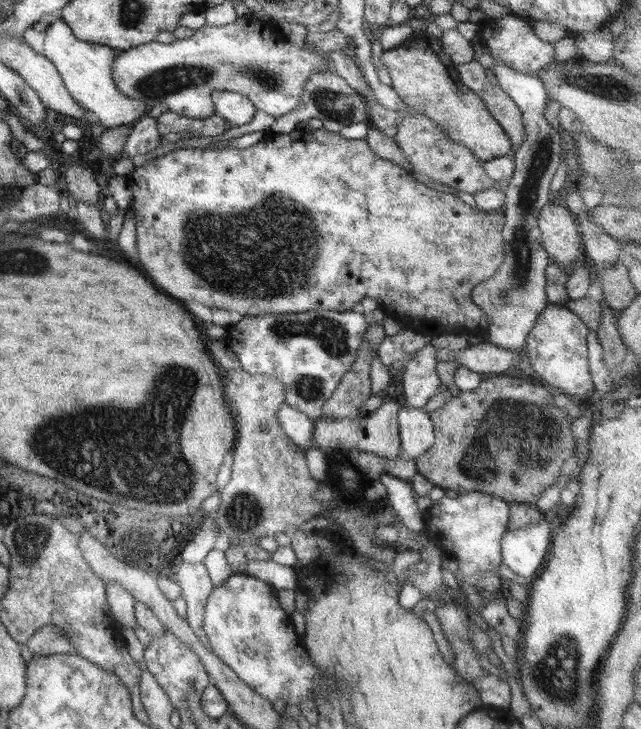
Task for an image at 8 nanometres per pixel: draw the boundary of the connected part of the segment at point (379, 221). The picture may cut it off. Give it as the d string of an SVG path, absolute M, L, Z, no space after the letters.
M296 128L291 133L288 134L268 134L264 140L258 142L255 145L252 145L248 148L238 149L237 147L222 147L221 149L200 149L193 147L182 147L181 149L174 149L171 152L168 152L160 157L155 159L148 159L143 162L142 165L135 167L135 169L127 176L128 184L132 193L132 204L129 206L130 209L134 211L135 221L136 221L136 246L139 256L139 261L142 262L144 270L151 281L153 281L160 290L164 290L166 294L174 296L178 302L188 303L188 301L193 301L213 309L224 309L229 311L236 311L244 316L266 316L266 315L280 315L288 313L302 313L309 312L312 310L328 310L336 312L345 312L351 311L359 307L361 300L363 298L373 298L378 301L378 304L381 306L386 306L388 310L392 310L397 319L399 319L403 324L407 326L412 326L413 328L420 328L422 324L424 326L438 326L441 327L441 332L456 332L457 334L470 336L486 336L486 331L488 331L488 326L490 324L490 317L484 312L480 307L472 300L472 288L480 284L484 280L492 278L496 271L499 269L499 266L504 262L505 259L505 240L503 239L503 226L505 223L505 218L502 211L494 211L485 213L479 209L466 204L461 198L458 198L458 195L446 194L438 190L434 190L426 184L420 183L414 176L411 171L408 171L399 165L393 164L390 160L378 157L368 143L365 140L348 140L347 138L342 138L338 133L333 133L331 131L326 131L324 128L316 129L313 132L309 130L304 130L302 128Z

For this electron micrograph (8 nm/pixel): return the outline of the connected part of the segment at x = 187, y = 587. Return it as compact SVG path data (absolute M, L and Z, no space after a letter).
M183 563L179 565L176 584L181 588L181 597L187 604L187 623L203 645L213 652L204 627L205 604L215 588L205 564Z

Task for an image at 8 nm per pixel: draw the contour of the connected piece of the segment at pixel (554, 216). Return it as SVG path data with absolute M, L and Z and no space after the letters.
M545 204L537 223L541 230L541 243L549 252L552 262L570 271L576 260L585 261L582 241L578 235L578 216L564 206Z

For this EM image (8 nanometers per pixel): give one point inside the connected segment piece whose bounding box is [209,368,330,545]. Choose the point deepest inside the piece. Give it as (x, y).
(271, 489)

